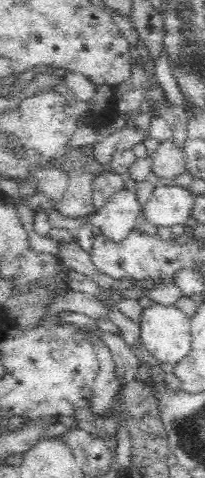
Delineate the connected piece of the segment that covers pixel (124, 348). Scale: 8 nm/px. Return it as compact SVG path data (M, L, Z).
M102 332L100 337L112 353L112 358L115 361L114 371L121 387L137 380L140 359L123 337L107 332Z

